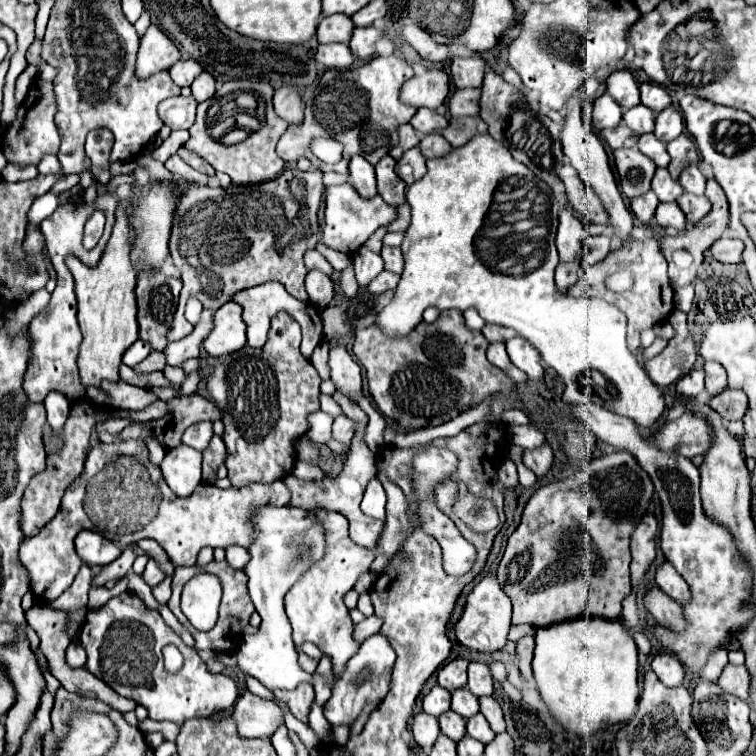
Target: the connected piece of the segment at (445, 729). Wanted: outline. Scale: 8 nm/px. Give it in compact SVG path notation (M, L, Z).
M448 710L438 720L440 720L442 734L446 734L448 738L452 738L454 742L462 740L462 736L466 734L466 720L460 714L456 714L456 712Z

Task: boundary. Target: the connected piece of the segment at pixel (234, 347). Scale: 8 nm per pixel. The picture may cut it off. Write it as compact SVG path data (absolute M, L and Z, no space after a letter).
M228 302L220 310L216 310L214 328L204 340L204 348L210 356L226 356L244 348L244 344L246 324L242 320L242 306Z

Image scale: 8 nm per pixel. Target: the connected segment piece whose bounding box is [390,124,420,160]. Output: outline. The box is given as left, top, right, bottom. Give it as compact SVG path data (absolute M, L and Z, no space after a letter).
M404 124L404 126L398 130L398 134L400 134L400 142L398 142L396 148L390 150L390 156L396 158L396 160L398 160L406 150L410 150L410 148L414 148L414 146L420 144L420 138L418 138L416 130L414 130L410 124Z

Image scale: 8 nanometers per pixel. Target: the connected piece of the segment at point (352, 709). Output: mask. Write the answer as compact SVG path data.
M374 634L366 638L358 648L358 652L346 662L344 672L336 678L334 692L326 702L326 720L332 726L340 726L340 724L350 726L362 714L366 702L378 706L390 690L390 672L392 672L394 660L396 660L396 654L394 650L390 650L390 644L382 634Z

